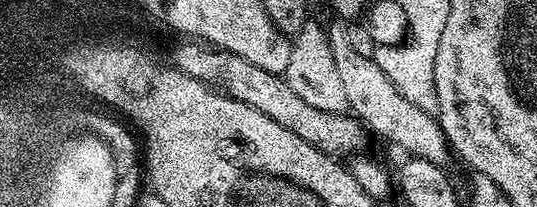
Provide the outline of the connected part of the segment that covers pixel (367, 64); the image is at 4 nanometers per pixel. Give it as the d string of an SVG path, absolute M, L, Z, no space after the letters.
M340 18L326 28L329 48L336 61L336 70L344 81L347 105L353 115L372 131L404 148L409 155L424 158L440 165L447 163L450 147L437 119L429 112L410 103L371 56L356 54L349 40L350 26Z

